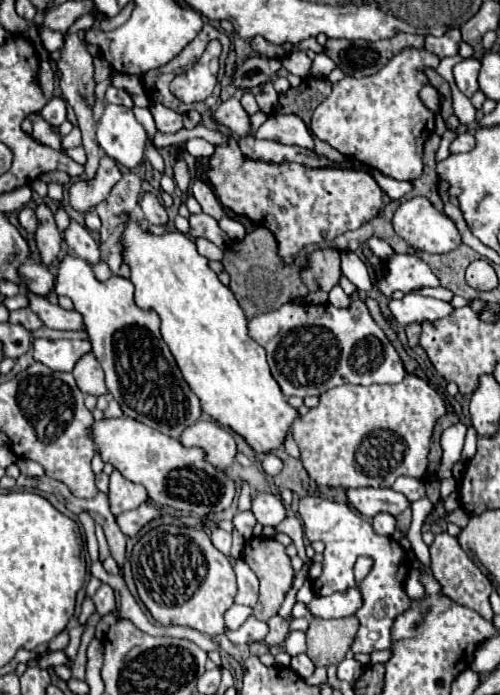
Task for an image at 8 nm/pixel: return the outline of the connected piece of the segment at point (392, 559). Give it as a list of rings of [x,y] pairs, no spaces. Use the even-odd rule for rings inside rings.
[[[305,496],[299,502],[299,516],[303,520],[305,536],[311,542],[325,542],[323,574],[313,580],[313,592],[319,596],[329,596],[347,588],[359,588],[362,594],[363,605],[356,612],[359,629],[351,650],[371,654],[375,650],[391,648],[391,626],[395,618],[411,606],[411,600],[405,594],[405,580],[409,576],[407,552],[391,536],[379,536],[365,518],[361,518],[343,502],[323,500],[319,496]],[[359,556],[371,556],[375,564],[365,580],[357,584],[353,576],[353,564]]]

